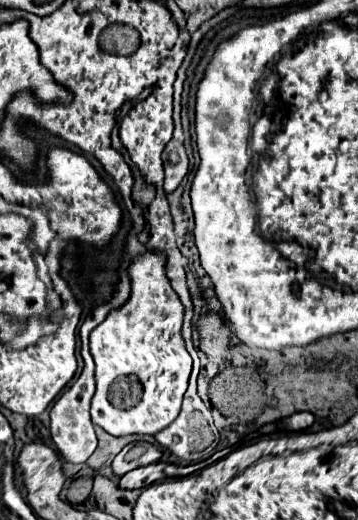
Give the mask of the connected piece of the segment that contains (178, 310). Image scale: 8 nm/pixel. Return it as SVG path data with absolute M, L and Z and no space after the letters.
M155 250L135 256L127 268L131 280L129 300L111 310L89 336L97 382L91 420L113 436L153 436L167 428L177 418L187 390L193 358L181 334L185 310L167 278L165 260L167 256Z

